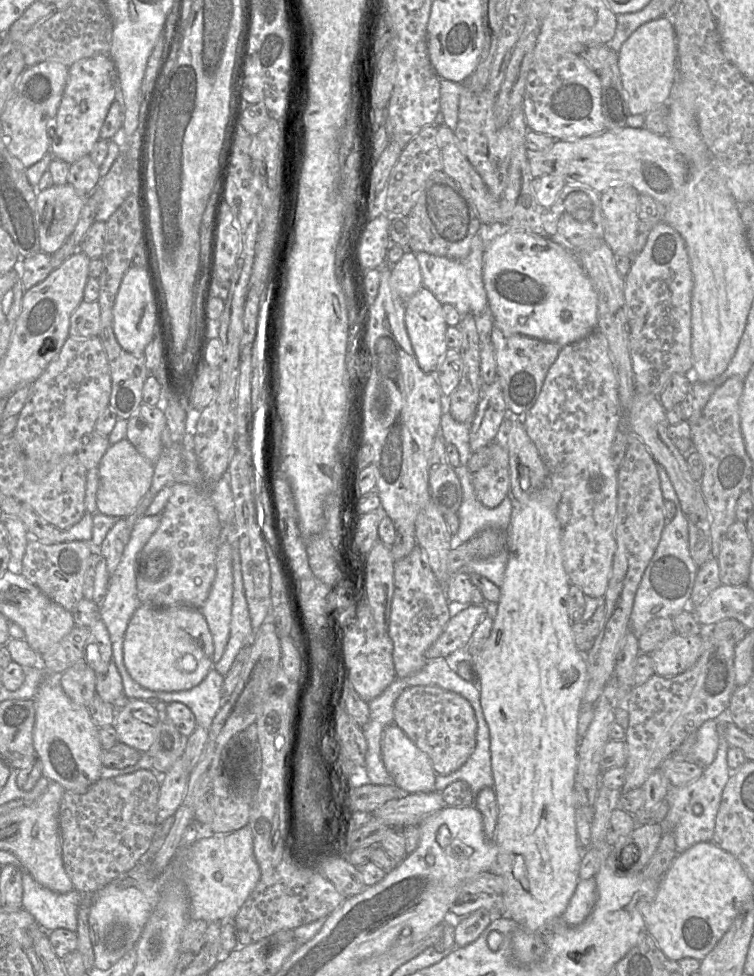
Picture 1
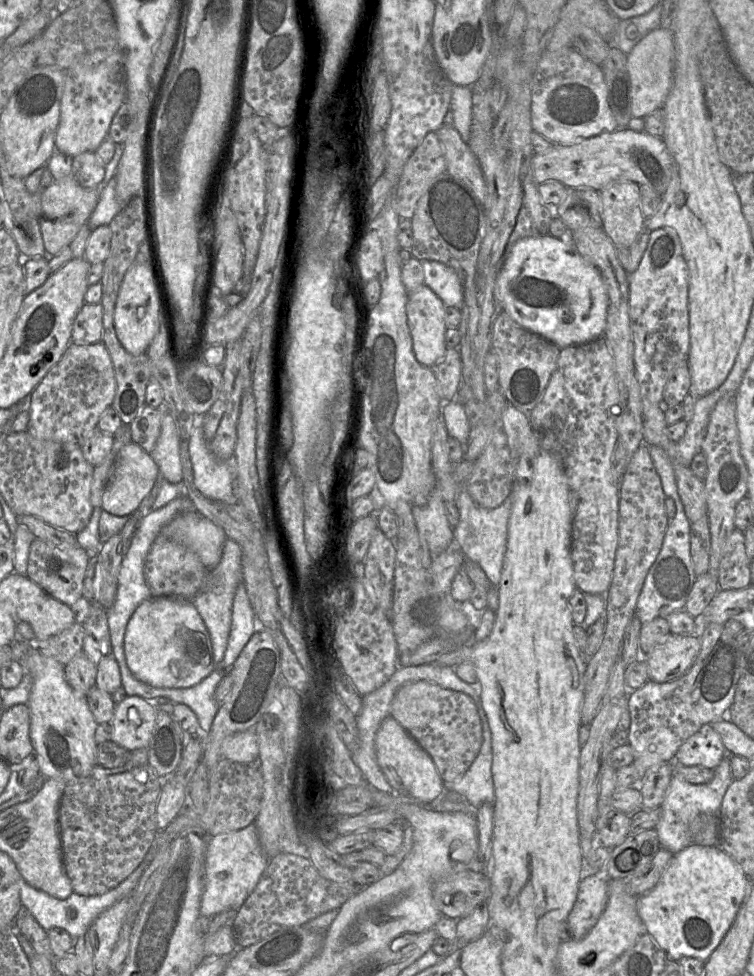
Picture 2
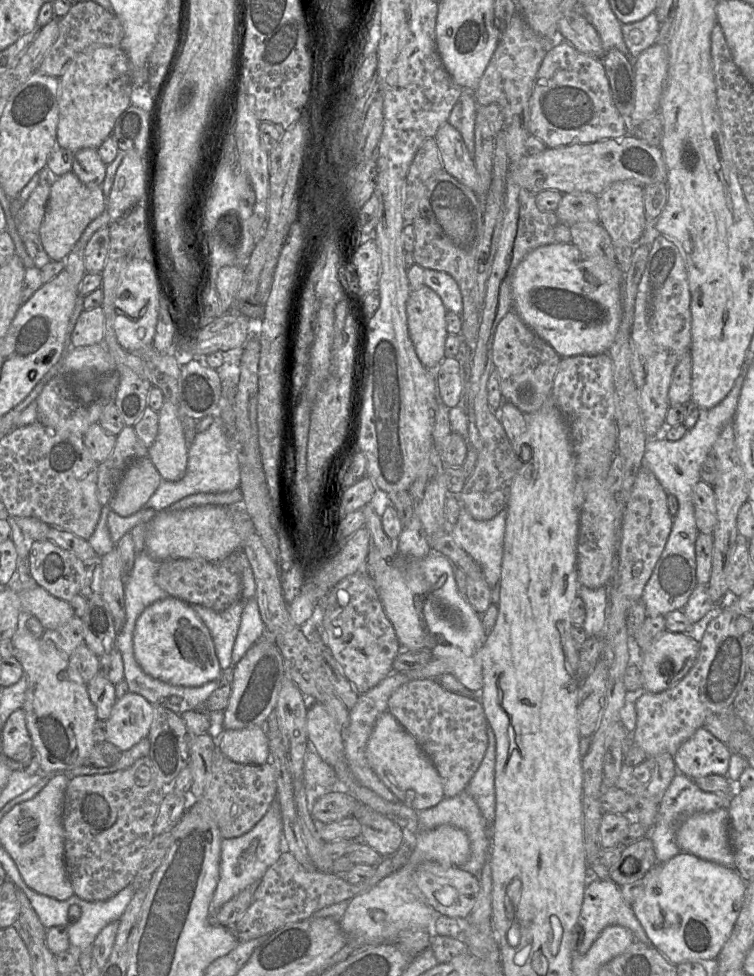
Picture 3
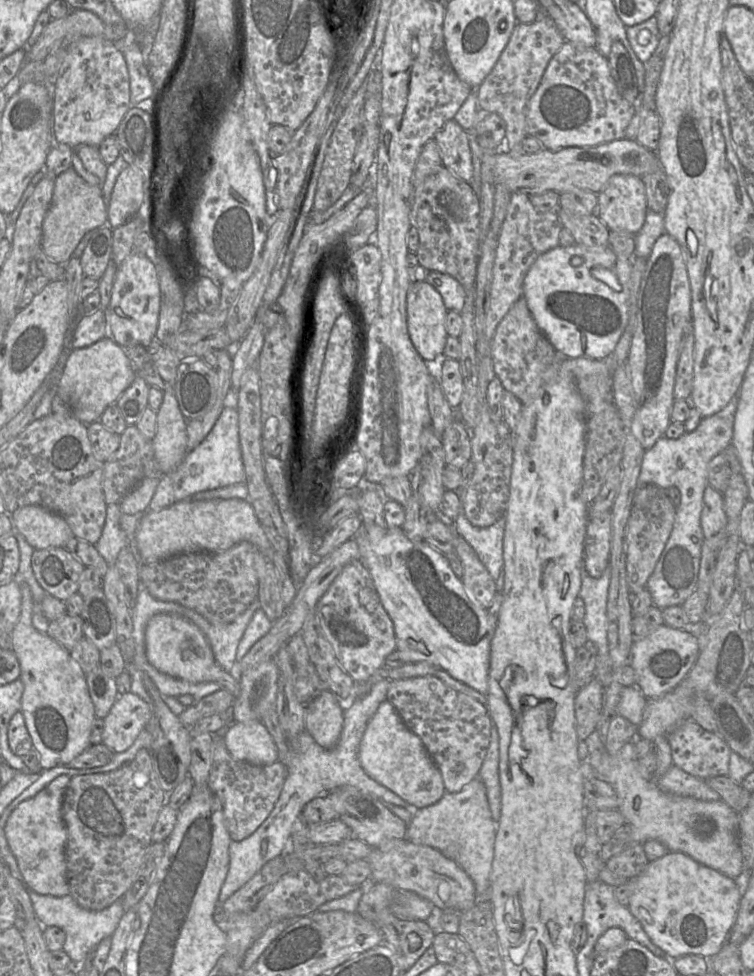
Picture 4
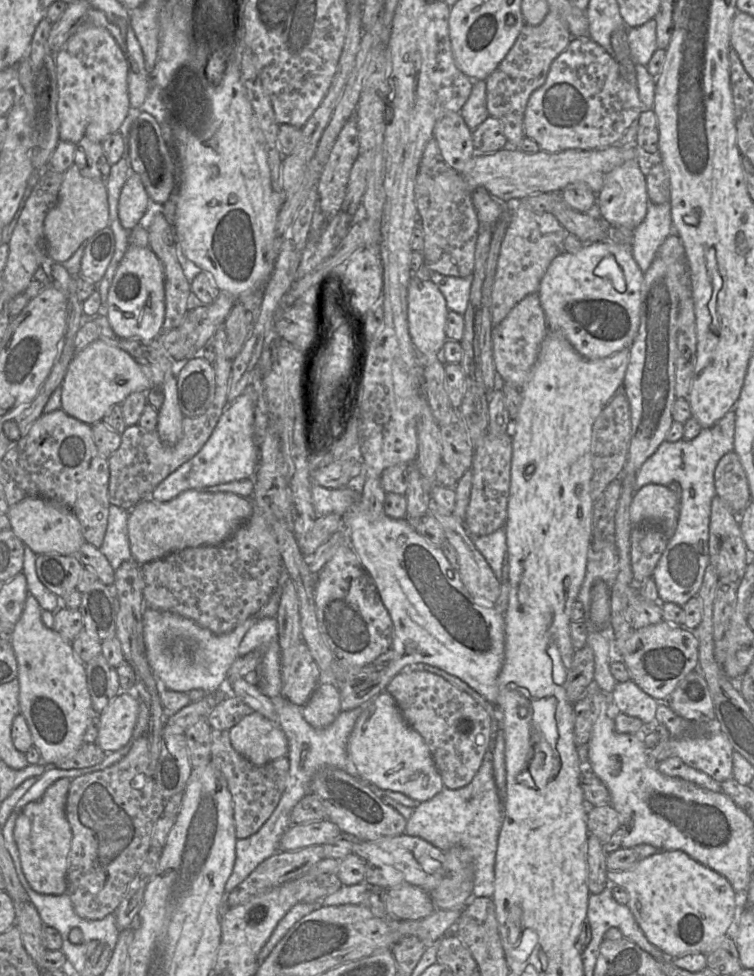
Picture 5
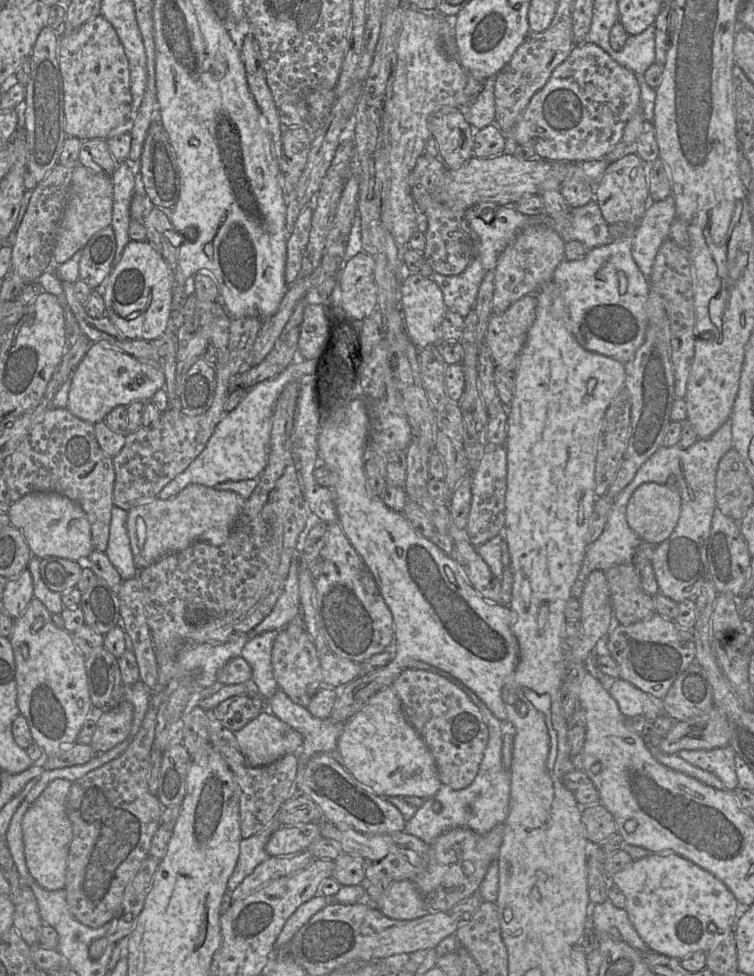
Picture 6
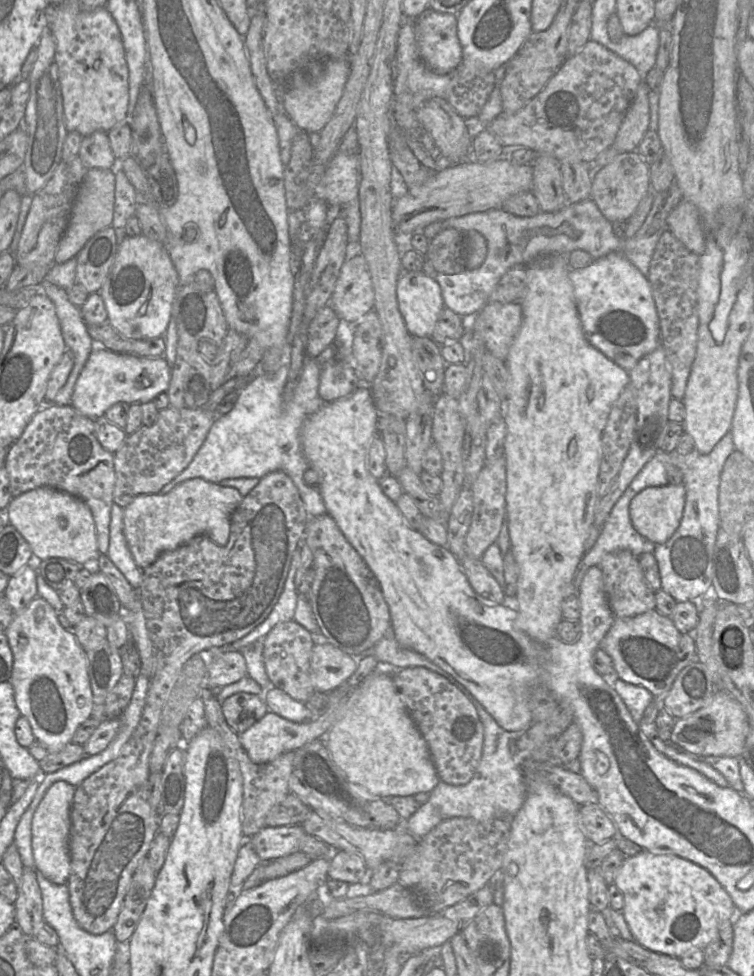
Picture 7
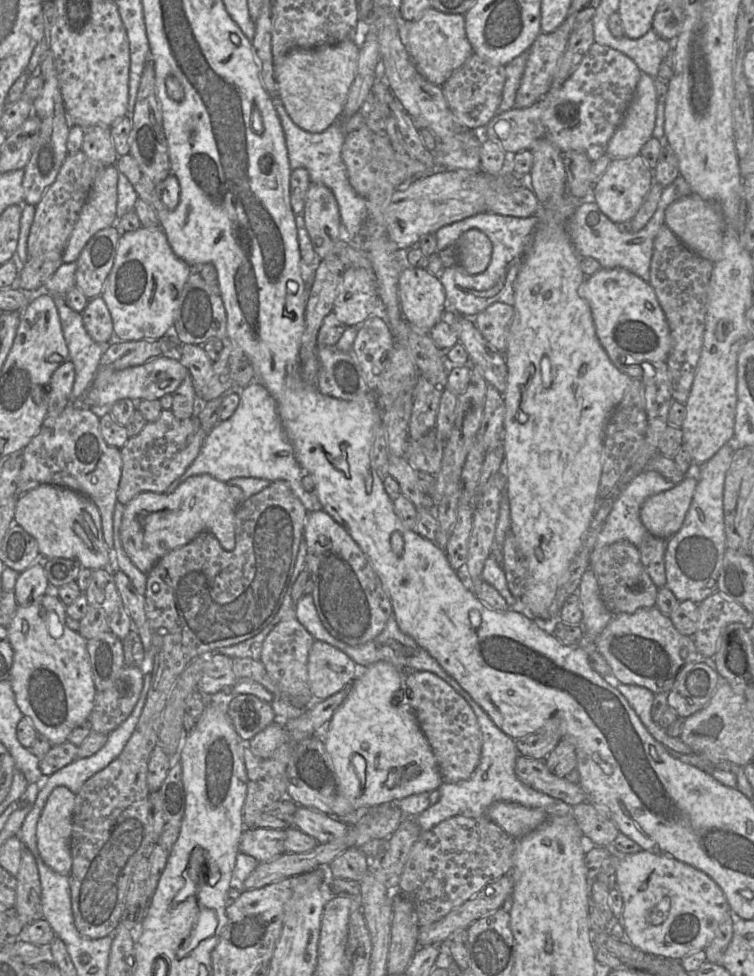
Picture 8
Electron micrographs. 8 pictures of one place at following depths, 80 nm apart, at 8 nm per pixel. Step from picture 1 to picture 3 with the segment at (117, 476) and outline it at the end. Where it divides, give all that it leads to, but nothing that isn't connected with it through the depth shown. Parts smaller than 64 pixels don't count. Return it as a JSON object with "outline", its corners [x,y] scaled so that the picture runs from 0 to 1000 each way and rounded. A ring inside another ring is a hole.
{"outline":[[[198,468],[180,470],[166,483],[143,518],[162,530],[172,529],[194,517],[215,493]]]}

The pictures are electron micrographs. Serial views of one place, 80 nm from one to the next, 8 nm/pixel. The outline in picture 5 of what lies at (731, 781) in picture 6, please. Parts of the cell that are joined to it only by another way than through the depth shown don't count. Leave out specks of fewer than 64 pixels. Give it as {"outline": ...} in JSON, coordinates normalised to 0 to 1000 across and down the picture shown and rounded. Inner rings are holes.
{"outline":[[[877,720],[870,728],[870,741],[882,744],[889,756],[895,760],[894,775],[902,777],[914,786],[932,791],[946,799],[956,802],[972,797],[972,766],[958,751],[946,754],[923,754],[918,751],[915,739],[897,733],[885,721]]]}

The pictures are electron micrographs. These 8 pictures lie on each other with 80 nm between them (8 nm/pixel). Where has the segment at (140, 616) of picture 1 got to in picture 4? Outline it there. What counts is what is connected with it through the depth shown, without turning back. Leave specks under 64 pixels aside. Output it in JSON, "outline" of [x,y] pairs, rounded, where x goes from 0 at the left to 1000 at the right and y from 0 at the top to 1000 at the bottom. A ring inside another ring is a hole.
{"outline":[[[214,628],[199,633],[192,645],[192,669],[196,678],[215,690],[253,700],[286,699],[310,714],[318,709],[317,698],[288,680],[269,648],[236,629]]]}

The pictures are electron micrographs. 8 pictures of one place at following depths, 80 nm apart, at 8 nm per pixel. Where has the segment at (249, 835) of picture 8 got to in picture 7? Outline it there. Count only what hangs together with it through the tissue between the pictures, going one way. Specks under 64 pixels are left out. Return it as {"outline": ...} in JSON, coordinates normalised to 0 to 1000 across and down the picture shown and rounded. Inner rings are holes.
{"outline":[[[401,845],[351,846],[326,861],[332,863],[349,884],[398,872],[398,863],[405,855]]]}

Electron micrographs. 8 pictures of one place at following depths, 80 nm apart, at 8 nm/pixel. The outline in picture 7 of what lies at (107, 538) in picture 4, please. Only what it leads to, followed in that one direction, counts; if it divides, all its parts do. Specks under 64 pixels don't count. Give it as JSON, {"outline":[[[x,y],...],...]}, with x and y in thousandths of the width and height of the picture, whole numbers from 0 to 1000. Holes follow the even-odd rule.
{"outline":[[[150,515],[142,570],[164,589],[171,598],[183,606],[190,593],[190,584],[180,579],[170,561],[163,545],[163,529],[164,522]]]}

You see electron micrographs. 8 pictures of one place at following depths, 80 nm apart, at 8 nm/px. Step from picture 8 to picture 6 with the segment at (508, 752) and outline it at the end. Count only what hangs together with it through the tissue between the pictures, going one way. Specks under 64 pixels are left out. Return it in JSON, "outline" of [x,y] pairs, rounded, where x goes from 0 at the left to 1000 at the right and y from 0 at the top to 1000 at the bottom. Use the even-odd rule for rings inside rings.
{"outline":[[[580,685],[580,691],[584,688],[585,693],[588,690],[619,708],[626,719],[639,731],[647,745],[649,756],[627,801],[610,809],[601,809],[597,805],[586,803],[581,811],[574,817],[565,819],[549,836],[538,842],[536,849],[538,853],[557,859],[569,866],[585,855],[601,848],[622,848],[631,853],[645,855],[659,845],[668,843],[675,832],[678,809],[678,795],[675,790],[670,789],[666,781],[667,752],[674,745],[658,736],[641,718],[610,697],[592,688]]]}

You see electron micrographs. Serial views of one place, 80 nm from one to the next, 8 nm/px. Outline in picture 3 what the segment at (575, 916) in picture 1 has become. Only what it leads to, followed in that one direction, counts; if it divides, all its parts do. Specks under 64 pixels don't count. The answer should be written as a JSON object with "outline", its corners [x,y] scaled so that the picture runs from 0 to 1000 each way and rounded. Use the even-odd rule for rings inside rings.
{"outline":[[[782,900],[776,909],[772,929],[767,941],[767,949],[772,951],[773,960],[764,971],[763,977],[777,977],[798,953],[808,948],[829,950],[838,955],[844,964],[865,969],[862,962],[844,941],[837,927],[826,922],[822,909],[809,901]]]}

